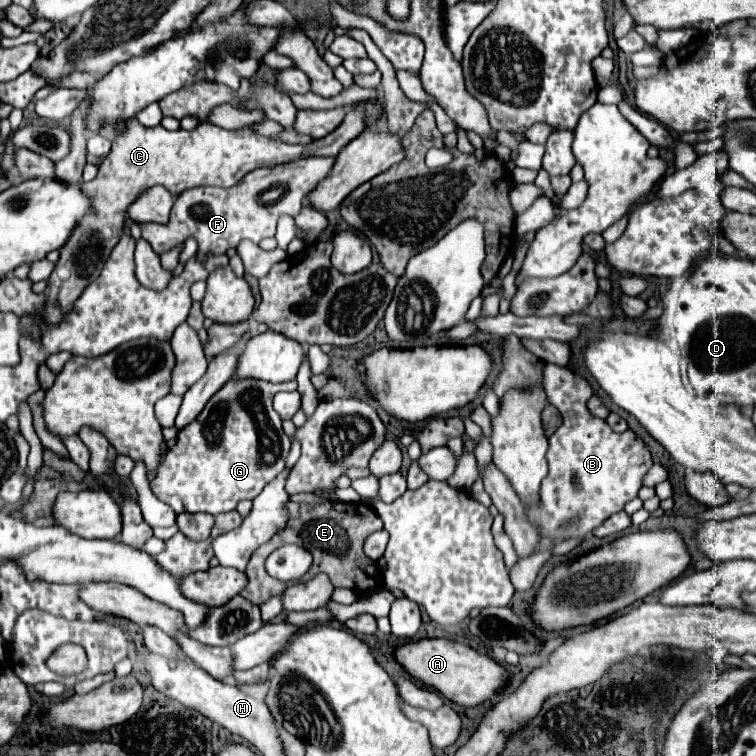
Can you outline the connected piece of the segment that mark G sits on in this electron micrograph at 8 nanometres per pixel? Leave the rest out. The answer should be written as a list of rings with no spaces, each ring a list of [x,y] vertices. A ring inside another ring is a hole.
[[[231,378],[213,398],[207,402],[199,418],[179,430],[177,444],[165,454],[157,478],[151,482],[153,494],[169,504],[177,514],[181,512],[207,512],[219,514],[235,510],[239,500],[253,500],[265,484],[269,484],[285,466],[285,458],[291,448],[289,436],[283,432],[281,418],[277,412],[271,412],[271,402],[277,392],[293,392],[297,382],[265,382],[257,378]]]

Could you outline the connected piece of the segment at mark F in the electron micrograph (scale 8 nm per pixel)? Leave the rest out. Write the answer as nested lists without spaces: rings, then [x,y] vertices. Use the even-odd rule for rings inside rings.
[[[309,156],[267,170],[257,168],[231,188],[199,186],[185,190],[177,196],[167,224],[141,224],[143,238],[157,254],[161,254],[193,236],[199,244],[199,258],[209,252],[225,254],[229,248],[237,248],[241,240],[251,240],[259,244],[263,238],[275,236],[277,220],[283,214],[295,218],[301,212],[305,196],[313,192],[315,186],[331,172],[333,164],[335,158]]]

